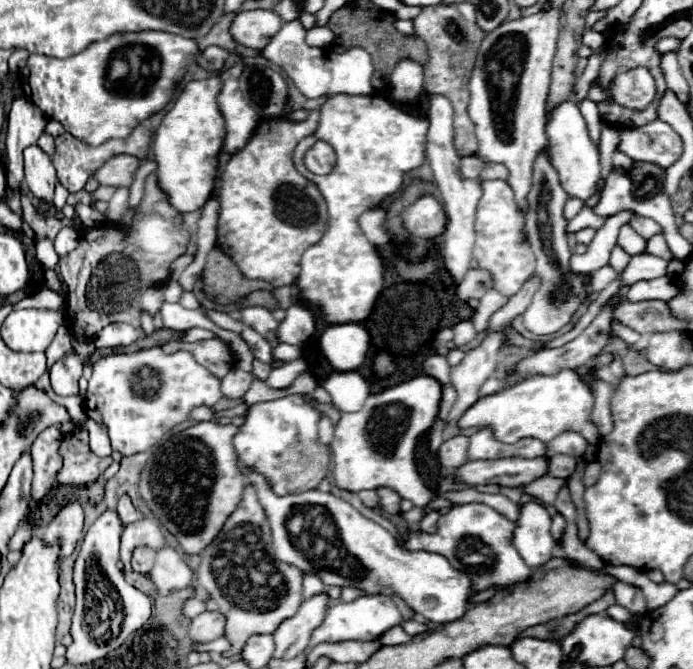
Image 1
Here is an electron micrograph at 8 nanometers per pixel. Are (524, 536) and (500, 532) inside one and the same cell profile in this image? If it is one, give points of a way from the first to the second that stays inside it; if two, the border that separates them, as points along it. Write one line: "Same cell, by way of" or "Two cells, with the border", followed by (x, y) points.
Two cells, with the border (516, 522), (515, 533), (512, 535), (513, 544), (519, 551), (521, 558), (527, 563), (527, 566), (530, 566), (533, 570)

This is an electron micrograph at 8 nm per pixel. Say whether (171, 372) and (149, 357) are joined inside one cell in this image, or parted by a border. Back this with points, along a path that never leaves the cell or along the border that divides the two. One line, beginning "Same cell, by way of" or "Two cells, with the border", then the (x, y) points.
Same cell, by way of (161, 363)

